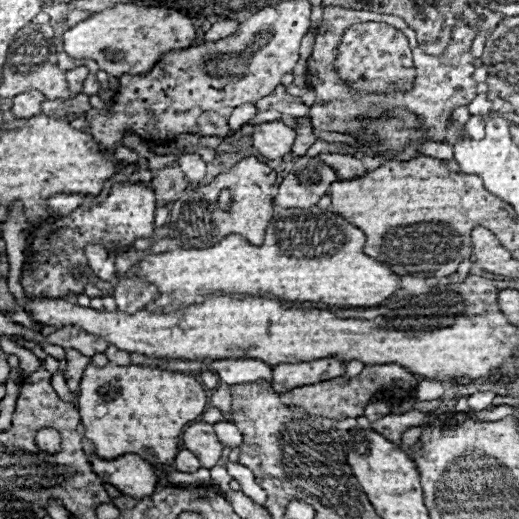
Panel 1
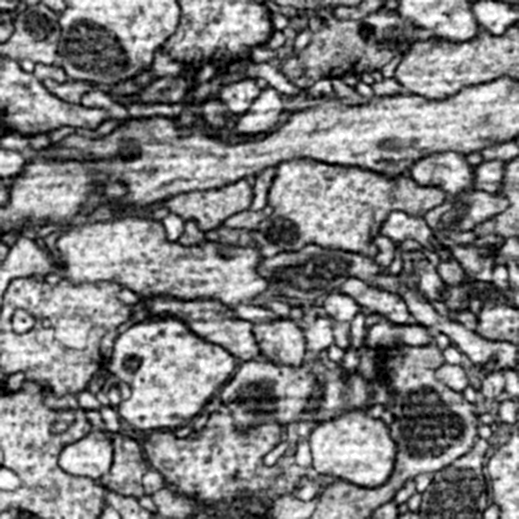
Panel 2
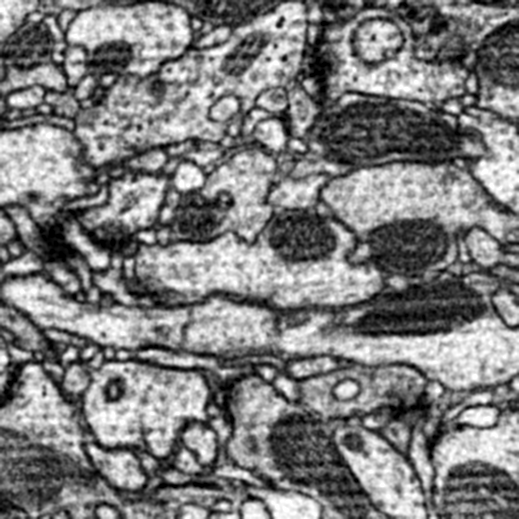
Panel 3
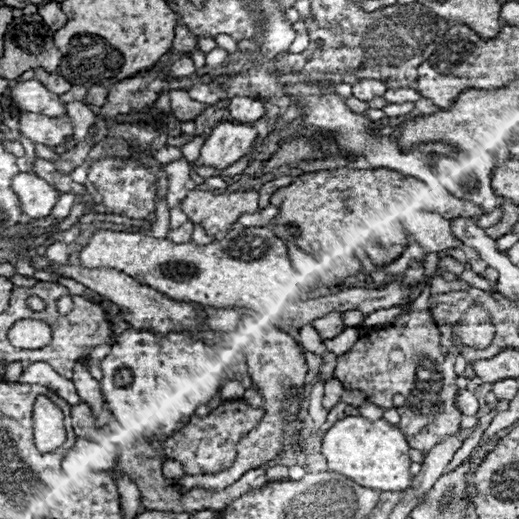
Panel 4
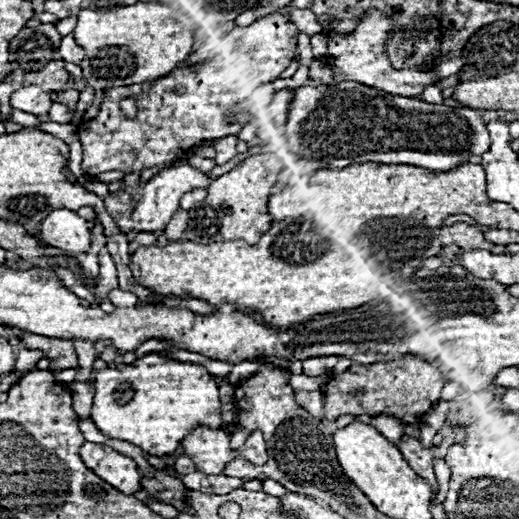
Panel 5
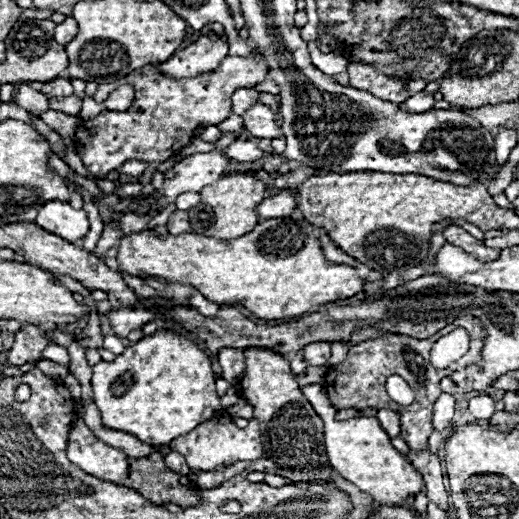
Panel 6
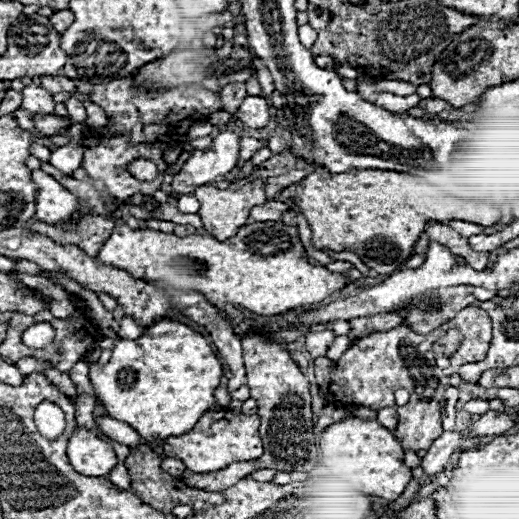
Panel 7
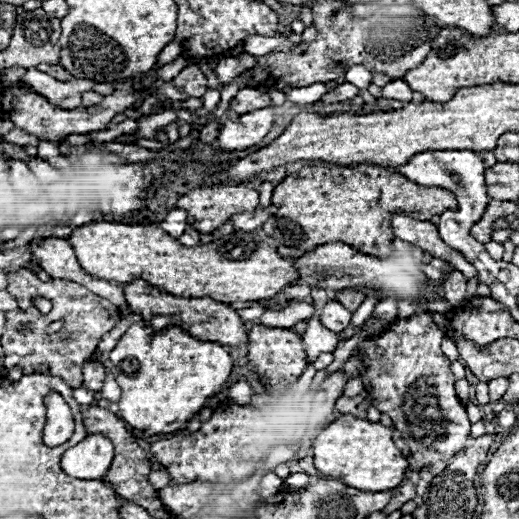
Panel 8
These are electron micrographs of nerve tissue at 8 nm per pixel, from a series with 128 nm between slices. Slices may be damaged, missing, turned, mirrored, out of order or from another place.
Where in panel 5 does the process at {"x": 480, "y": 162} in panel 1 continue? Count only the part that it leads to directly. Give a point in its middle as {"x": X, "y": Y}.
{"x": 510, "y": 176}

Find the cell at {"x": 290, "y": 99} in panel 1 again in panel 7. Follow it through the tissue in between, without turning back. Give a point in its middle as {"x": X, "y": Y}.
{"x": 232, "y": 95}

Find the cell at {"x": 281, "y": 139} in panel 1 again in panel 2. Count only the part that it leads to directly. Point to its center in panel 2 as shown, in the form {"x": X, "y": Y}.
{"x": 239, "y": 97}

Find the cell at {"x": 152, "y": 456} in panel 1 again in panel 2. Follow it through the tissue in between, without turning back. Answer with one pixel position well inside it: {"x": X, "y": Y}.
{"x": 172, "y": 373}

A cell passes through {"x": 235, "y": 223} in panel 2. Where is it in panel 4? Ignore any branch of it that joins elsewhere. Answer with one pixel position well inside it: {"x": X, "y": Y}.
{"x": 260, "y": 219}

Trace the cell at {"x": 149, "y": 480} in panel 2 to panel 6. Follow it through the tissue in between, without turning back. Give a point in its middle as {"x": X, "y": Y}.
{"x": 175, "y": 462}

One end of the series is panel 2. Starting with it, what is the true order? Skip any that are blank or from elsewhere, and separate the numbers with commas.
2, 8, 4, 7, 6, 5, 3, 1

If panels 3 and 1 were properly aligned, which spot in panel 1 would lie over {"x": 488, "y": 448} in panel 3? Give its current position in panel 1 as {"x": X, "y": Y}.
{"x": 488, "y": 448}

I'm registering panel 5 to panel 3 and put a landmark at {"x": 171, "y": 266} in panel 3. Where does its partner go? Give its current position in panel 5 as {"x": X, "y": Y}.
{"x": 176, "y": 272}

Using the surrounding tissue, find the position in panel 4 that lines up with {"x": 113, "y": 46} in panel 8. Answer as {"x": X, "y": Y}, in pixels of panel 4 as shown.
{"x": 109, "y": 49}

